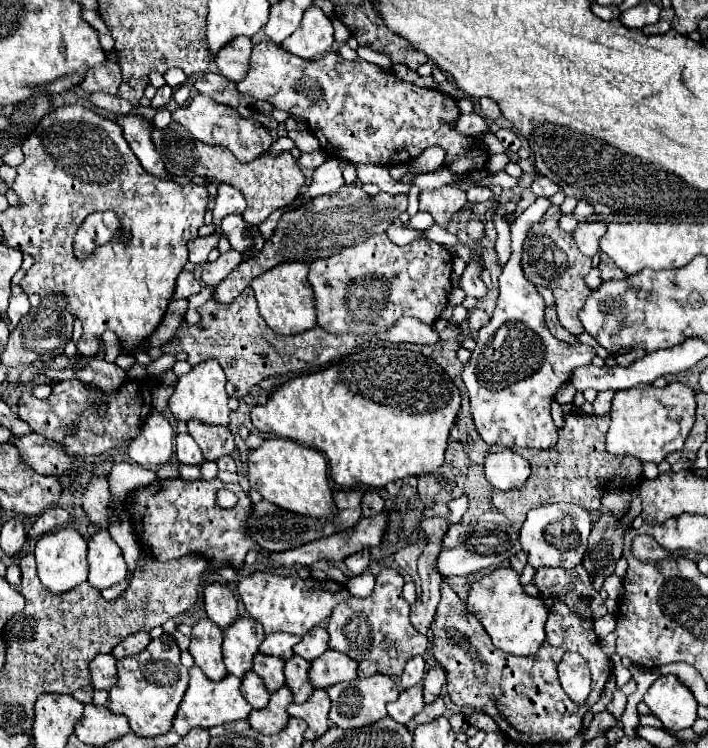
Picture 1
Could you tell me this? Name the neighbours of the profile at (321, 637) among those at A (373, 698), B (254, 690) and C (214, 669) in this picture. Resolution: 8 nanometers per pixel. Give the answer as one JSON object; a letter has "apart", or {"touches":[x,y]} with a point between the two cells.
{"A":"apart","B":"apart","C":"apart"}

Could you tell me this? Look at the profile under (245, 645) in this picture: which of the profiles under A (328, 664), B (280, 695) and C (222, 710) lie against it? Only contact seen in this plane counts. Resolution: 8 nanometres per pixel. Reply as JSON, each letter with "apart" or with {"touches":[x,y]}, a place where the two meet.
{"A":"apart","B":"apart","C":{"touches":[234,675]}}

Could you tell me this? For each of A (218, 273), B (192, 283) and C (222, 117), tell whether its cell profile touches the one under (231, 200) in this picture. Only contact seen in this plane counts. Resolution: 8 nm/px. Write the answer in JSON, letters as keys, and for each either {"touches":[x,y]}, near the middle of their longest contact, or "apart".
{"A":"apart","B":"apart","C":"apart"}

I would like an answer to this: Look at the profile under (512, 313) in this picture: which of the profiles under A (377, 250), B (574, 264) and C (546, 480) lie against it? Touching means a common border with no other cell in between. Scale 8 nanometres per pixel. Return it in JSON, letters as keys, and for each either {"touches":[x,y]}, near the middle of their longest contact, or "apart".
{"A":"apart","B":{"touches":[523,244]},"C":{"touches":[538,448]}}

